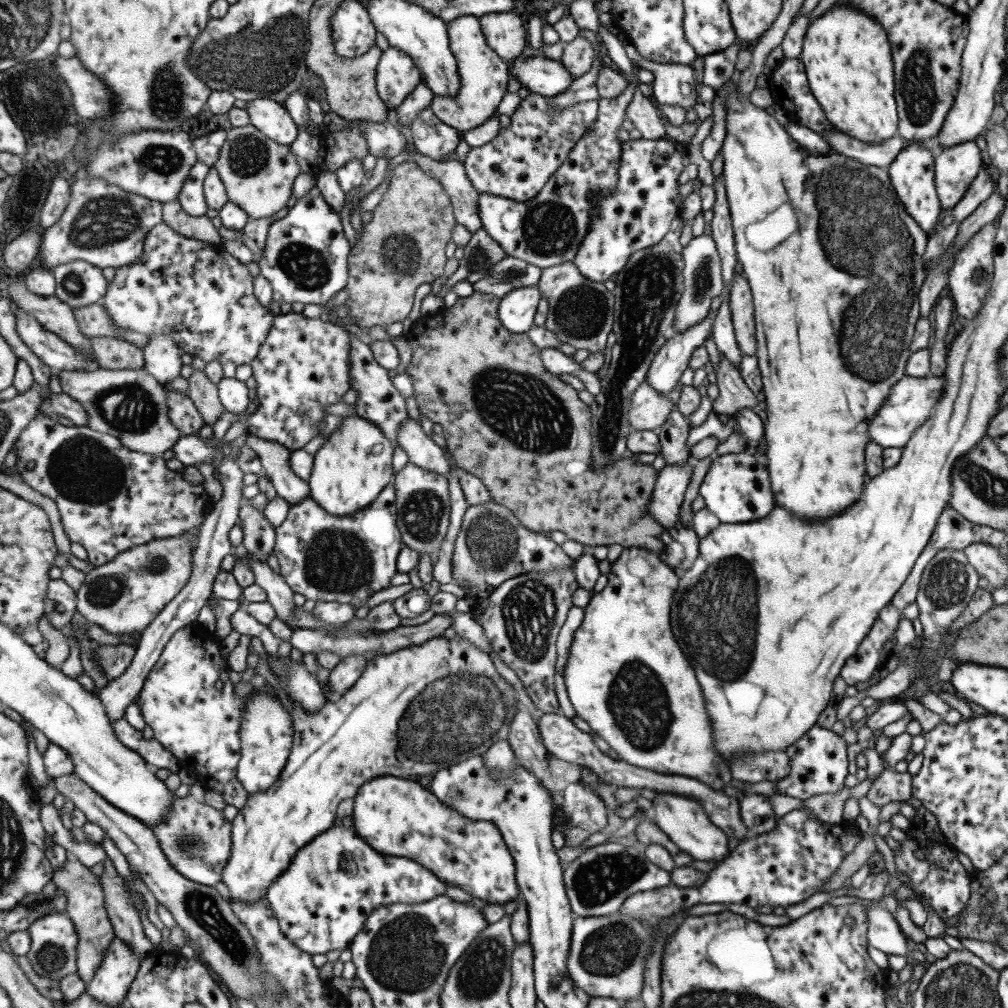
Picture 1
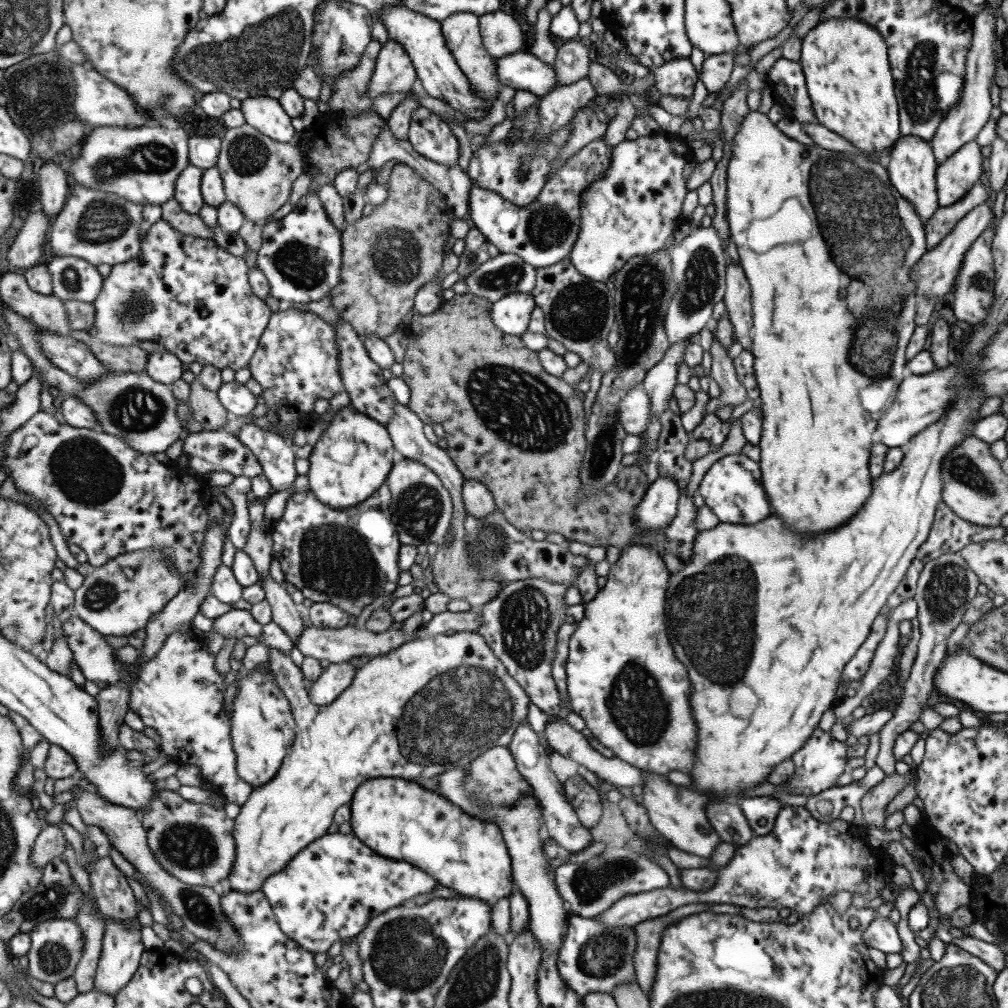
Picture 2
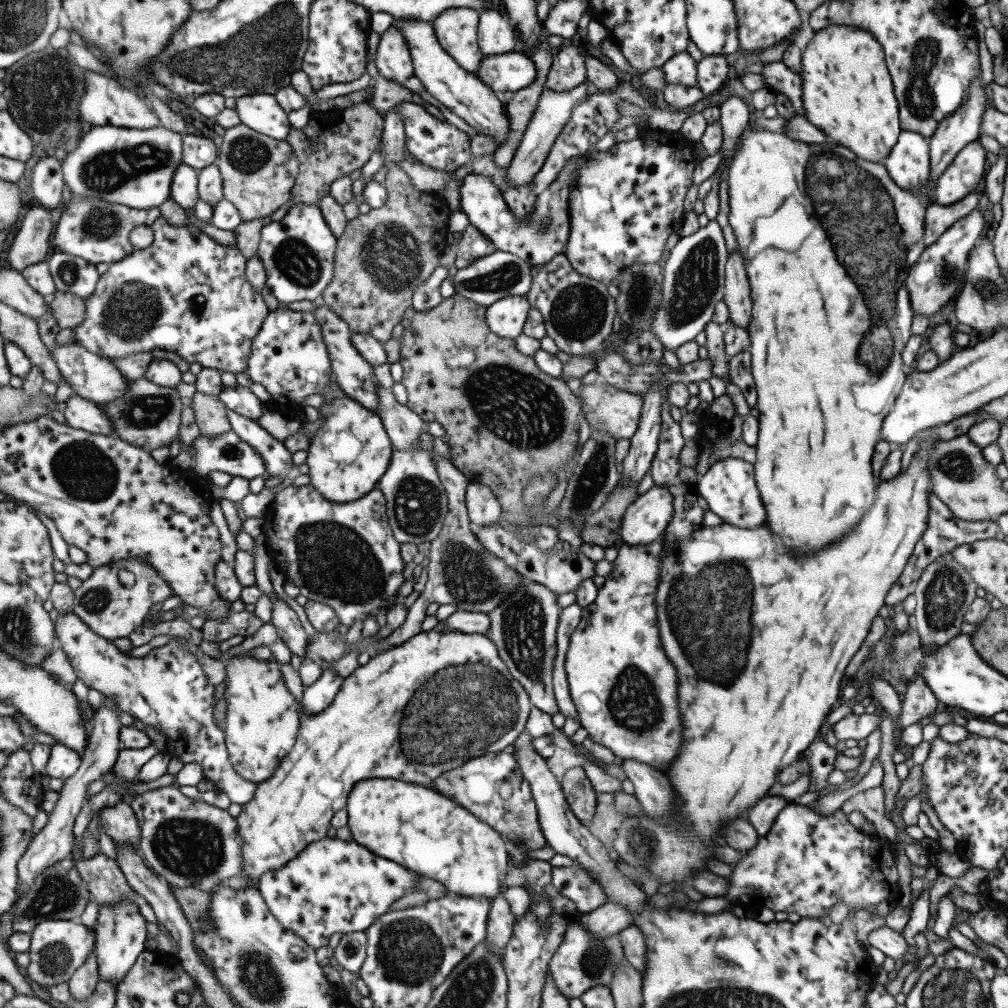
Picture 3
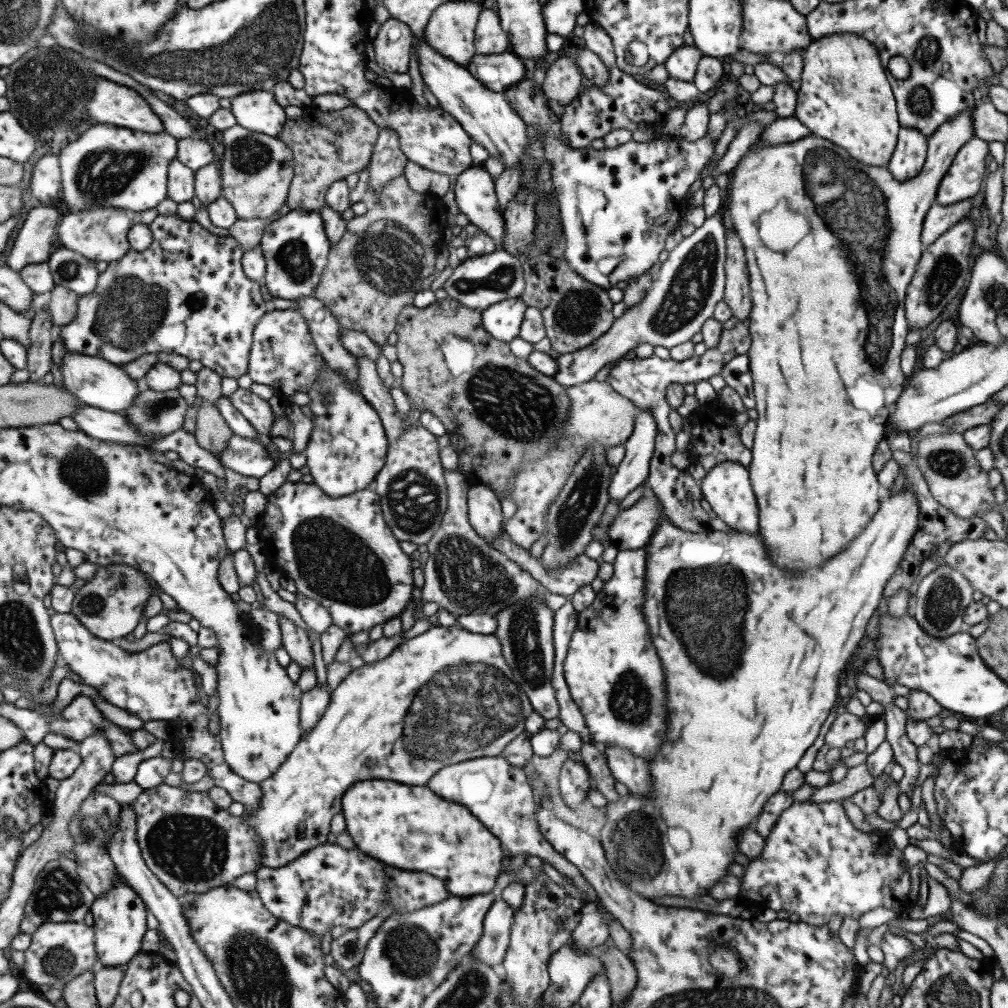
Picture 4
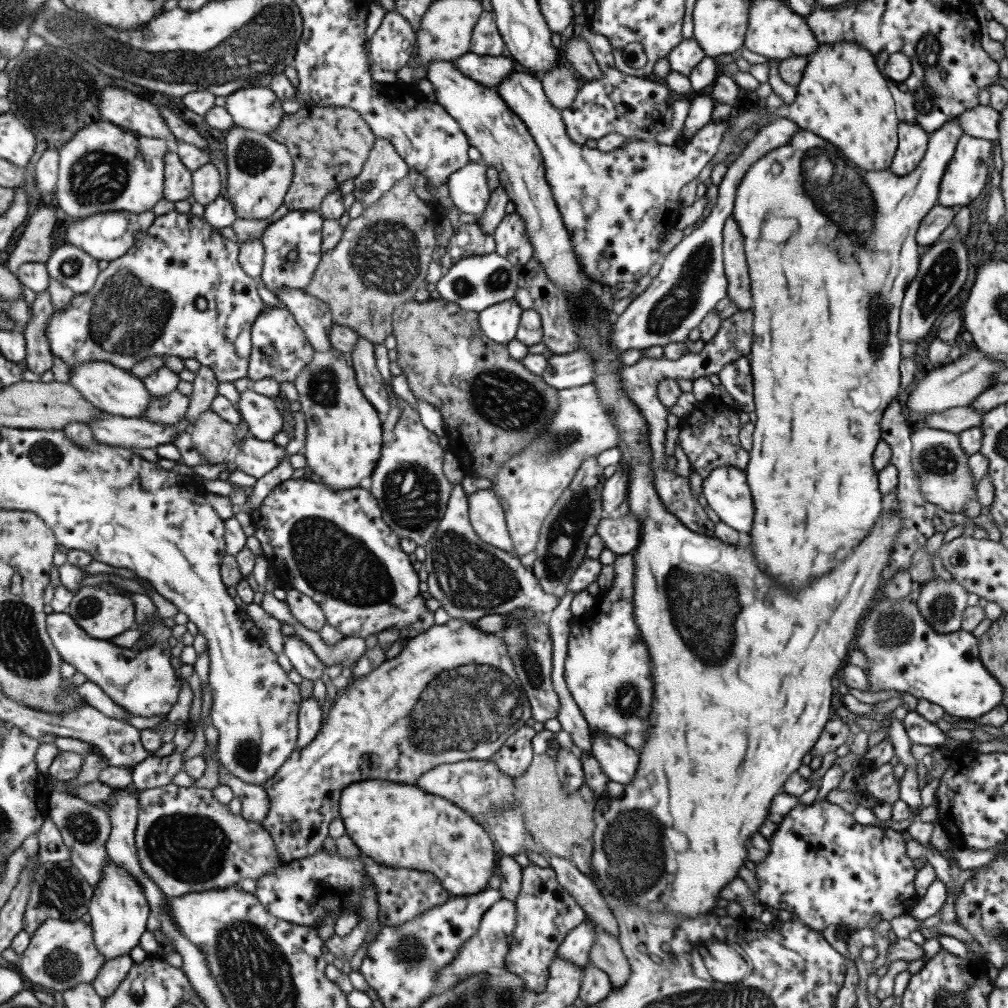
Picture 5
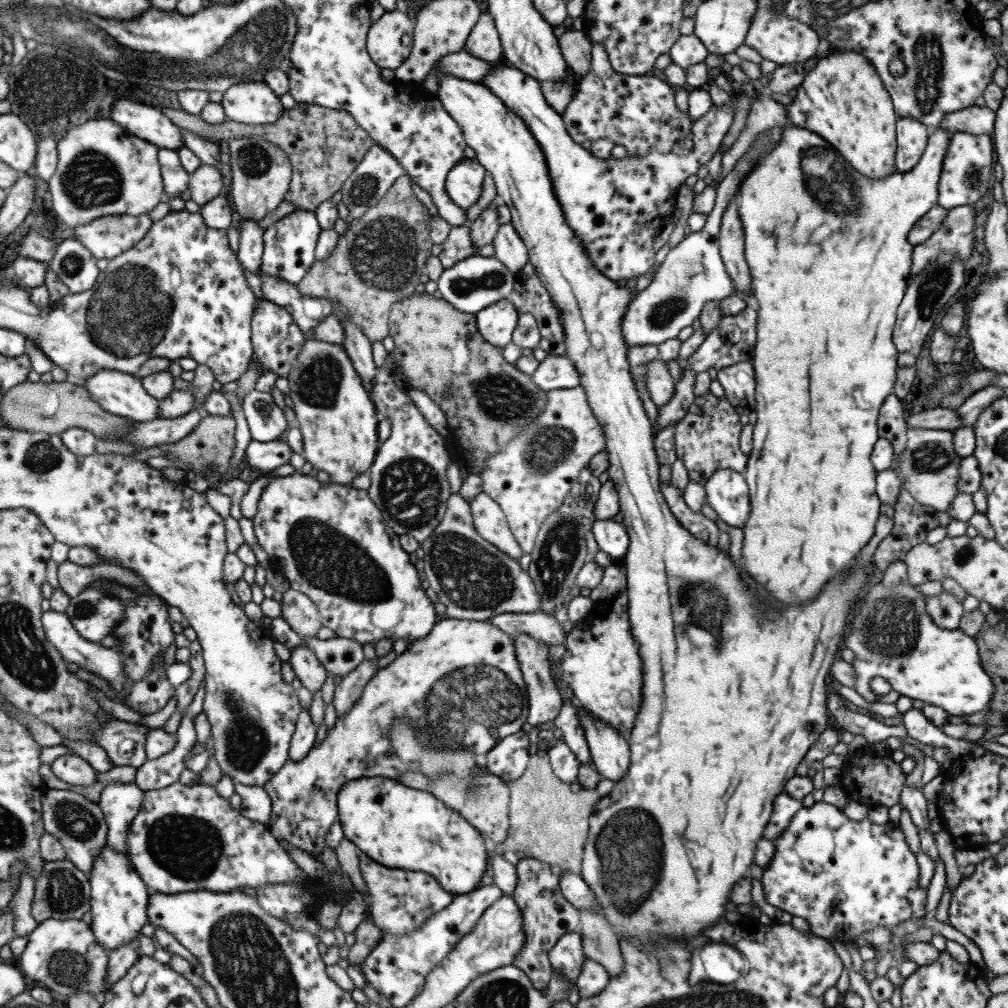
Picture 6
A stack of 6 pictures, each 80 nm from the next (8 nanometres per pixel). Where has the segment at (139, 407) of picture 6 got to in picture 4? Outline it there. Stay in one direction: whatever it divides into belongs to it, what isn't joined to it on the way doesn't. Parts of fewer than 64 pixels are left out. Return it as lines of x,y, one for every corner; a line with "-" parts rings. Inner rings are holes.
79,353
65,354
61,371
65,387
75,394
83,404
98,407
112,413
123,413
134,403
139,393
140,381
131,379
129,375
114,363
106,359

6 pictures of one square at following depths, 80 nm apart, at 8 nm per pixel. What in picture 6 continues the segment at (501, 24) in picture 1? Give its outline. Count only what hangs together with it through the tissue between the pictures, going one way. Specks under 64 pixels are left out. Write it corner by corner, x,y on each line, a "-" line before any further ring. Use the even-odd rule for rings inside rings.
488,12
481,13
464,42
464,50
479,60
496,62
502,60
502,48

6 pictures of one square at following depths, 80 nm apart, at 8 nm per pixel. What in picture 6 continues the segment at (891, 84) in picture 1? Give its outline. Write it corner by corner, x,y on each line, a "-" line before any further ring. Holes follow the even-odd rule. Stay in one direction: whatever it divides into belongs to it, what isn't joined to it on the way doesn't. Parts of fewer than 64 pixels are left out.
830,50
825,57
817,58
815,66
804,74
793,93
787,109
788,124
809,130
834,147
849,166
865,178
883,178
896,172
894,167
896,114
889,93
881,86
876,70
862,55
853,50

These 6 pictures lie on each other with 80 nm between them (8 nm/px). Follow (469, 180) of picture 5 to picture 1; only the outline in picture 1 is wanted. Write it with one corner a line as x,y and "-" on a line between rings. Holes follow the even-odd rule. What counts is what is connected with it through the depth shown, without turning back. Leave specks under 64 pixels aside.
630,84
619,96
598,100
593,131
584,133
573,145
564,161
533,198
515,202
505,197
478,193
477,216
481,229
503,249
506,256
520,258
537,268
572,260
587,232
594,202
599,197
610,195
614,189
622,142
619,126
625,117
633,88

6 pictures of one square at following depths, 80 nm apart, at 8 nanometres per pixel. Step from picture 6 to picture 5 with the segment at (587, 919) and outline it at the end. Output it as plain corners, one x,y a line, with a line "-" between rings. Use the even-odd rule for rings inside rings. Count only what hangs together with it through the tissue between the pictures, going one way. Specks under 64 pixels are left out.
599,927
594,933
595,940
588,954
589,963
607,974
612,987
621,986
627,980
630,968
618,940

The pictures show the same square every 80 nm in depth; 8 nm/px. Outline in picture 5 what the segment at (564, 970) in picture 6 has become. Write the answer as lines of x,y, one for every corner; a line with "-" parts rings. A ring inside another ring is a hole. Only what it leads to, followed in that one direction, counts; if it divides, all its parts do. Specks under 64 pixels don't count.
586,918
581,924
567,932
567,936
557,946
556,956
577,966
585,966
589,963
588,954
595,940
595,924

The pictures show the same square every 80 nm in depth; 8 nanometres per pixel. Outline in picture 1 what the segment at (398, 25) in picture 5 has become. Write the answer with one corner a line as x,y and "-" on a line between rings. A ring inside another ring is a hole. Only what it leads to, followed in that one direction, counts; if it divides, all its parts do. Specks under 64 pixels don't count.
393,47
381,51
375,69
375,90
389,110
399,106
419,84
418,68
405,52

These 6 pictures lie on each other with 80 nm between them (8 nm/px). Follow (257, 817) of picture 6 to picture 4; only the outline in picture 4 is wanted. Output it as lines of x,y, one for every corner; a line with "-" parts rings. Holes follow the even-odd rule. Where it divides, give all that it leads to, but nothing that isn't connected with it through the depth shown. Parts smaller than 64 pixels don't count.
56,612
52,616
52,623
60,654
71,672
80,675
84,684
97,689
102,698
113,706
145,722
163,720
172,725
183,742
183,748
187,750
183,753
184,758
200,760
205,765
206,774
216,786
228,792
232,802
243,805
245,813
255,811
259,806
260,786
250,784
229,770
222,757
219,738
207,731
207,697
193,683
195,672
177,664
167,641
159,641
144,650
130,653
113,645
111,641
95,636
72,612

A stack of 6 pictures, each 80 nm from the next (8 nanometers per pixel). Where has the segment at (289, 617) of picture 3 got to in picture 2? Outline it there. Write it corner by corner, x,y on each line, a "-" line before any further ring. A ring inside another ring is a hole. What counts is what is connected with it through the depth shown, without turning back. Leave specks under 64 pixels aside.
269,575
259,576
257,583
263,587
272,621
278,624
295,646
296,638
302,634
304,627
295,608
296,605
285,591
284,583
275,583

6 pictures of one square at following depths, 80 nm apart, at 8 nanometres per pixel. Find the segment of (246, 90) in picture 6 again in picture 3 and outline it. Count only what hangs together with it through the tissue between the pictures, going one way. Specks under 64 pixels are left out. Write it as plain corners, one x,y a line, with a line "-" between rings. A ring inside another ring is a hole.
254,94
234,99
234,111
240,124
269,138
284,140
291,127
286,112
277,104
274,95

